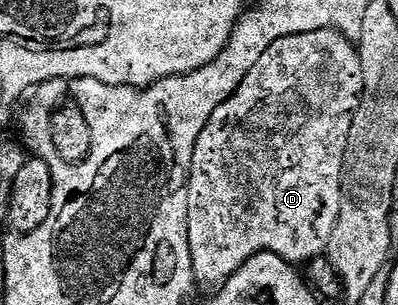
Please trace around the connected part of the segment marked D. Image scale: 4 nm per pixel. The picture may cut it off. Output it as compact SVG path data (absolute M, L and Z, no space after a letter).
M325 27L312 33L300 33L292 37L280 37L262 54L260 61L252 65L252 73L244 77L240 89L228 97L208 117L208 125L204 125L204 133L196 141L196 149L192 153L190 179L186 182L188 193L188 245L192 253L192 269L194 282L202 283L209 289L217 289L226 282L232 273L236 273L252 257L267 251L285 259L287 263L305 265L312 259L325 256L328 241L332 241L332 229L336 229L336 221L340 217L342 204L342 166L344 153L348 149L348 133L352 129L352 121L356 109L364 93L364 69L360 65L357 46L347 35L340 34L336 29Z

